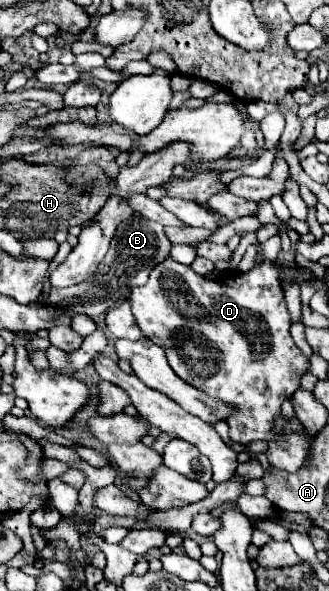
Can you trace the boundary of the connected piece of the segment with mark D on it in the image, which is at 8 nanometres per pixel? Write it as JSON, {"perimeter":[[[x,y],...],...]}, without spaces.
{"perimeter":[[[273,235],[265,243],[257,243],[257,253],[263,259],[251,271],[223,279],[207,279],[189,265],[167,257],[149,273],[149,281],[143,287],[133,287],[131,291],[131,309],[139,329],[147,339],[163,347],[171,369],[189,385],[231,405],[227,425],[233,443],[247,445],[255,439],[271,439],[269,431],[273,417],[281,411],[283,399],[299,389],[301,377],[309,371],[309,357],[299,351],[289,333],[291,317],[275,265],[279,251],[281,239],[279,235]]]}

